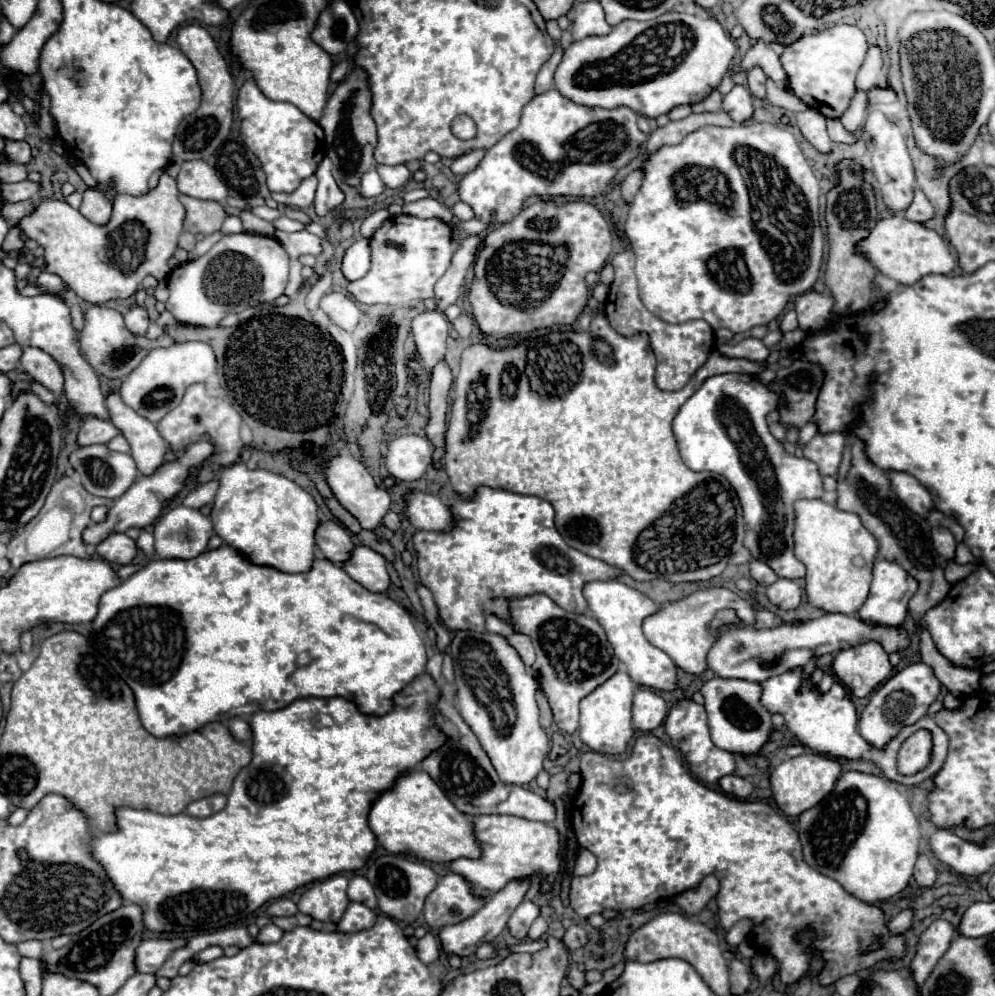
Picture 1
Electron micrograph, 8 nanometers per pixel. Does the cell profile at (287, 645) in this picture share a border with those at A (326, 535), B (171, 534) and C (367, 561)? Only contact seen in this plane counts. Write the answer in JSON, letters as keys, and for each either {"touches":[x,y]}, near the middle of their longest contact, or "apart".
{"A":{"touches":[329,560]},"B":{"touches":[179,558]},"C":{"touches":[360,583]}}

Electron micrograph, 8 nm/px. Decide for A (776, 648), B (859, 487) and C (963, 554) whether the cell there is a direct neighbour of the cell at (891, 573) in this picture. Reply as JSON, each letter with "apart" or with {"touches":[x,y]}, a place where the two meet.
{"A":{"touches":[877,623]},"B":{"touches":[907,574]},"C":"apart"}

